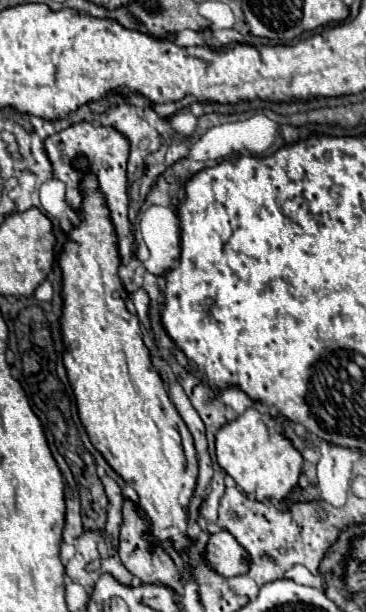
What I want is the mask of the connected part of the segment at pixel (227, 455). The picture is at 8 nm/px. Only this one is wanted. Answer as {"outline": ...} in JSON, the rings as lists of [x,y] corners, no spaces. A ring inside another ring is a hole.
{"outline":[[[247,408],[245,414],[221,426],[215,434],[215,454],[219,466],[229,476],[233,476],[233,480],[245,494],[253,492],[257,500],[283,500],[299,482],[303,458],[299,450],[291,444],[291,440],[275,428],[277,420],[271,414]]]}

